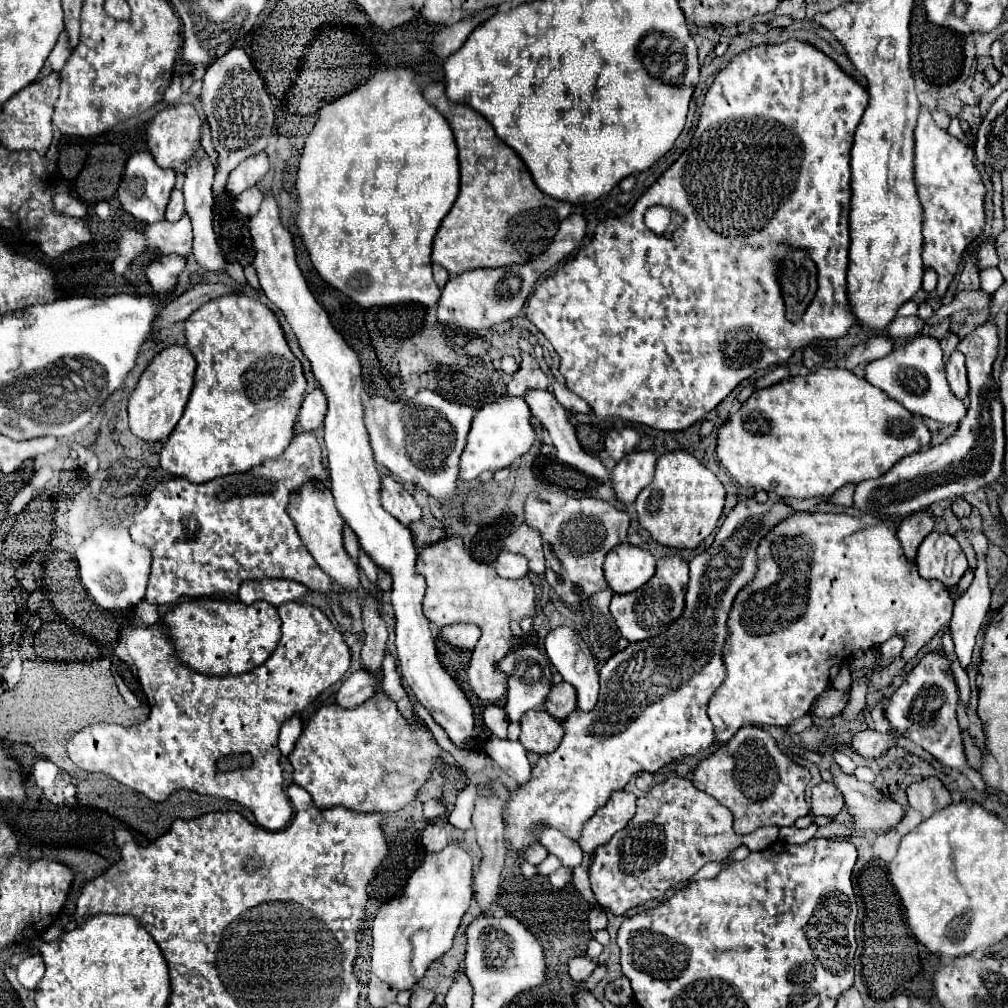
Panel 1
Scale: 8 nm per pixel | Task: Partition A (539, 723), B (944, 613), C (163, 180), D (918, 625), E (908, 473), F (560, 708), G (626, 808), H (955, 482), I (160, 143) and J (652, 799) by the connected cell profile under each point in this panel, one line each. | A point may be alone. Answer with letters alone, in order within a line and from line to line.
A
B D
C
E H
F
G
I
J

